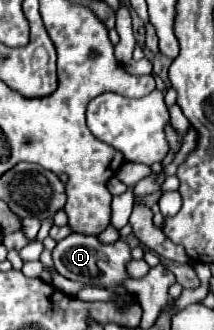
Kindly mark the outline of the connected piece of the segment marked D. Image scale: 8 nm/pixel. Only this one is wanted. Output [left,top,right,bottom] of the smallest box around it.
[52,234,138,308]

